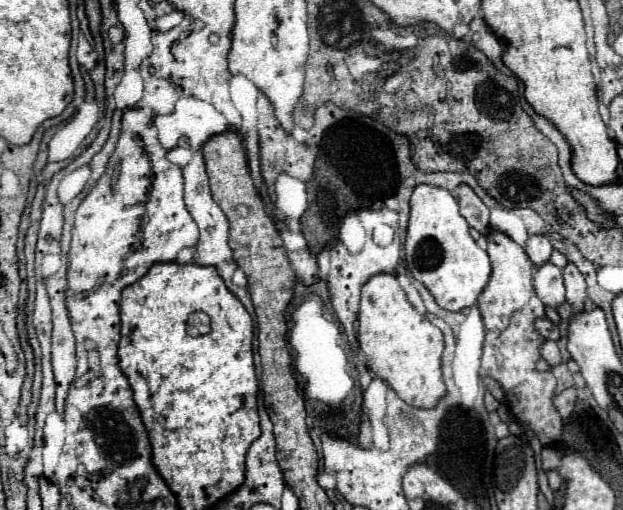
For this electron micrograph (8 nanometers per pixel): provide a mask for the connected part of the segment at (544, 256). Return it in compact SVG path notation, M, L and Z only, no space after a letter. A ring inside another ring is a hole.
M534 234L534 236L528 236L526 240L526 246L524 246L528 258L536 264L536 266L542 266L550 260L550 252L552 252L552 244L546 236L542 234Z

